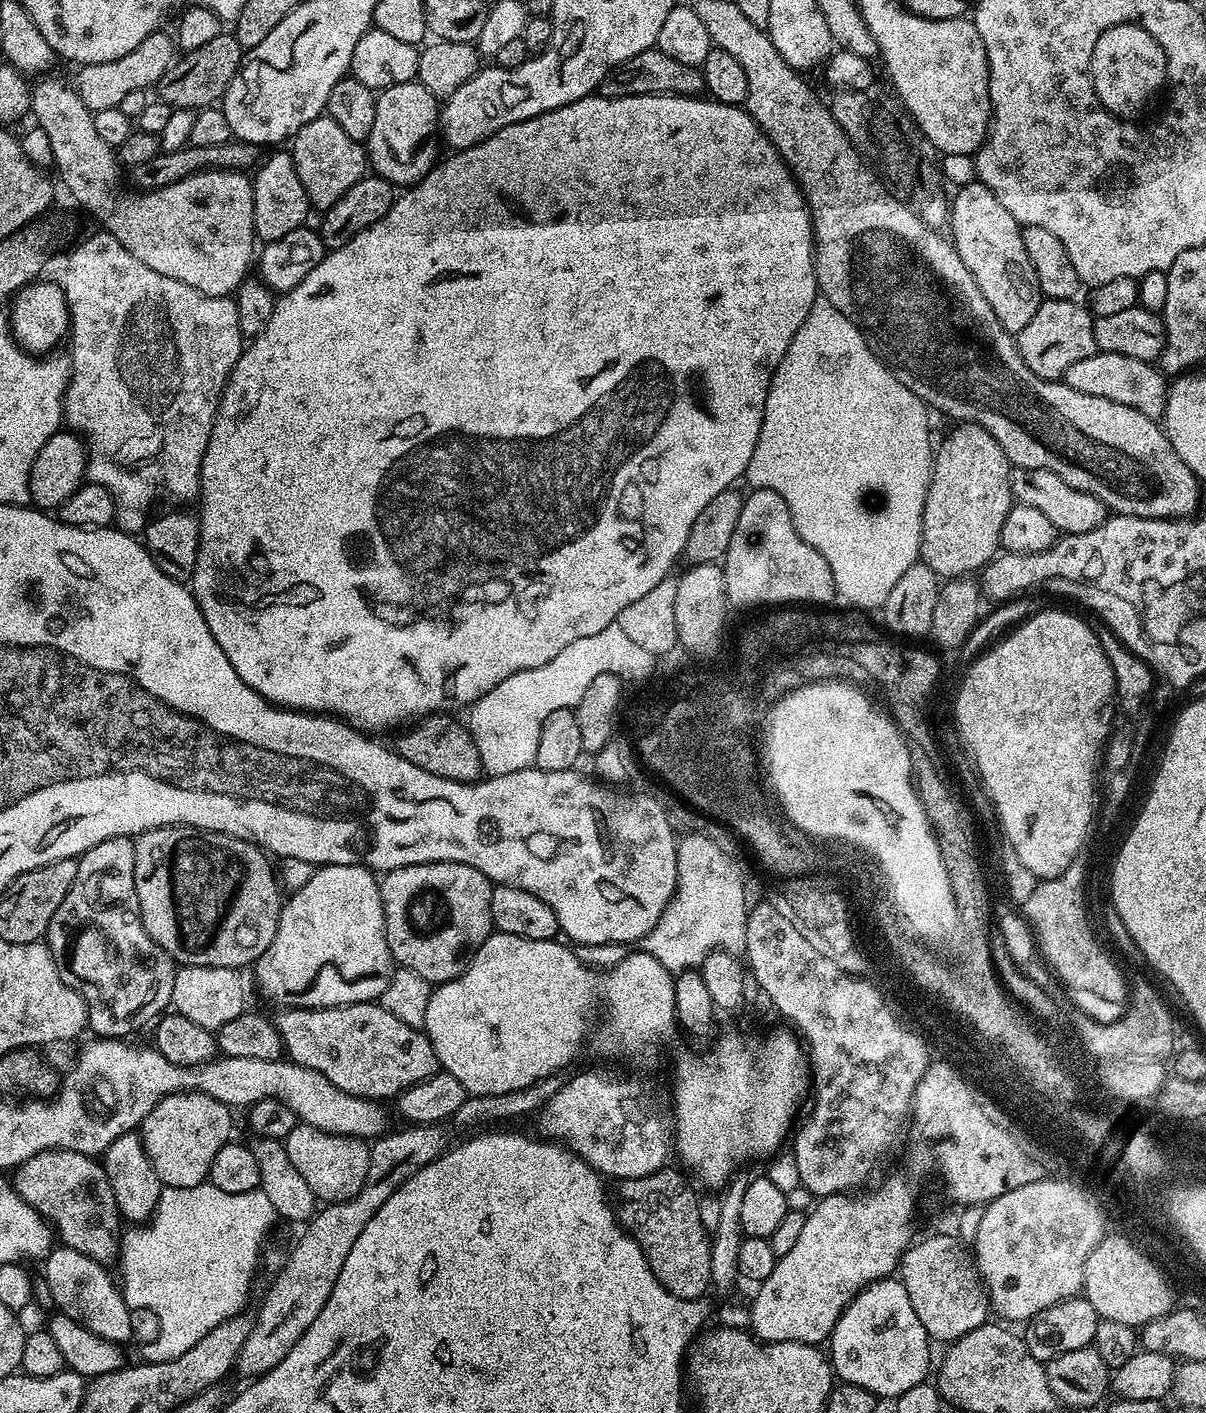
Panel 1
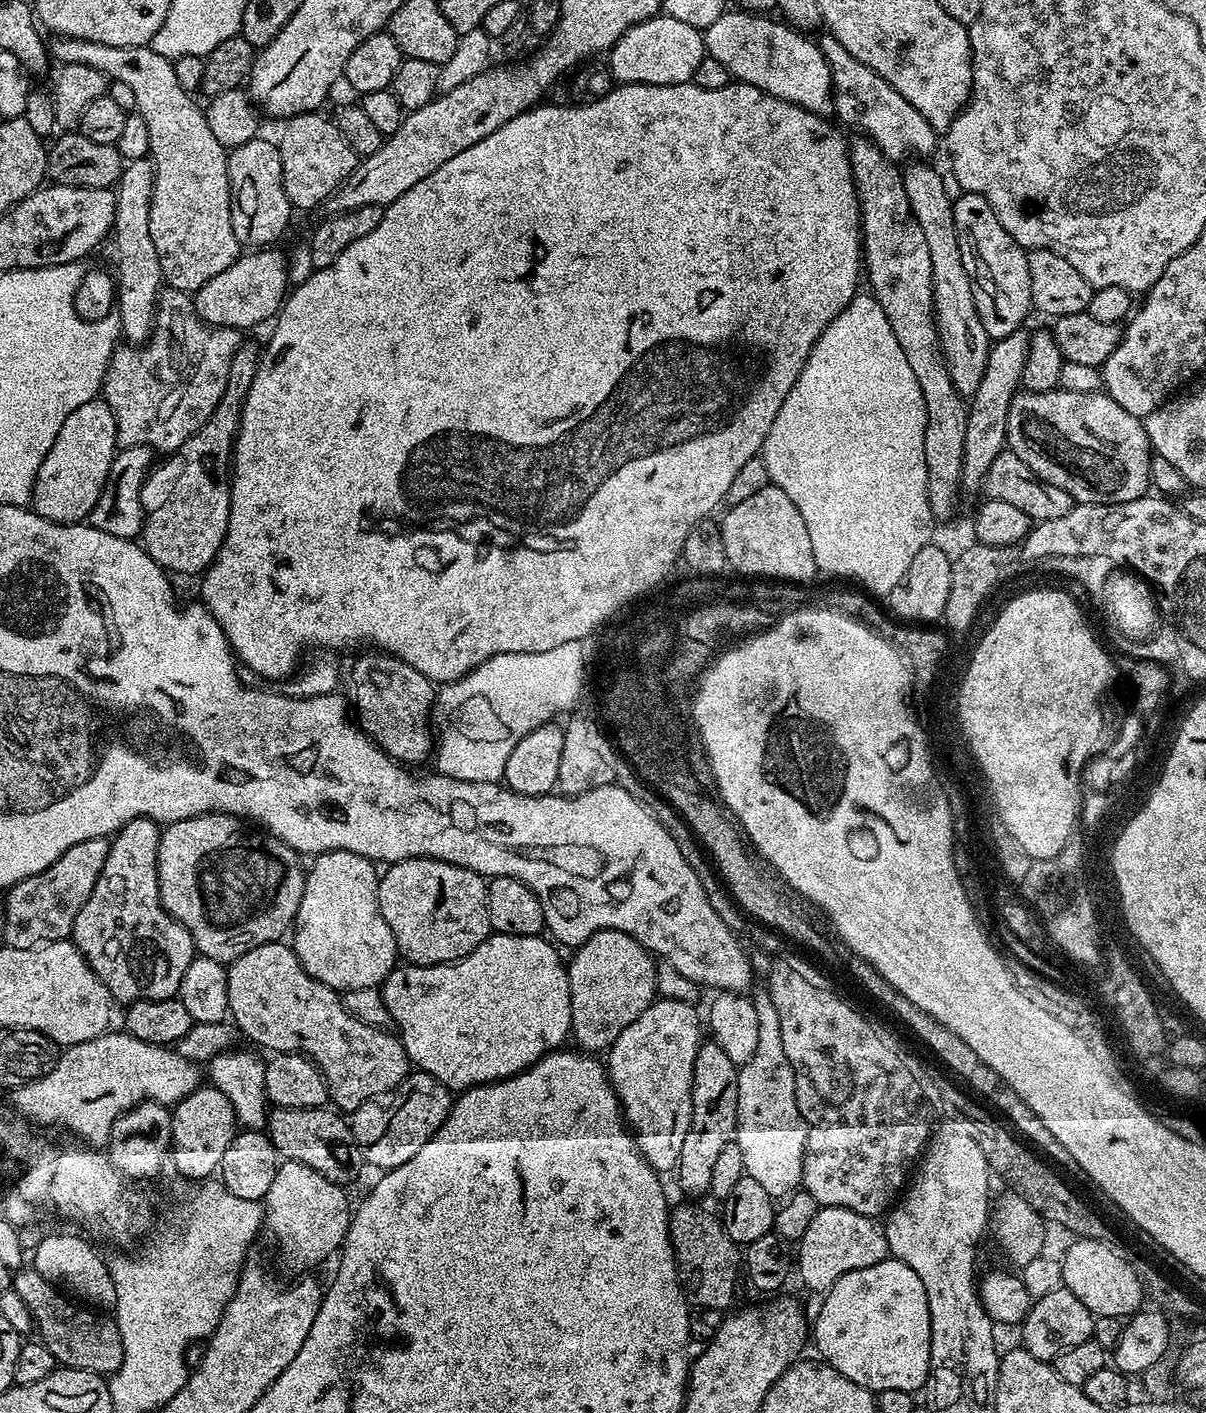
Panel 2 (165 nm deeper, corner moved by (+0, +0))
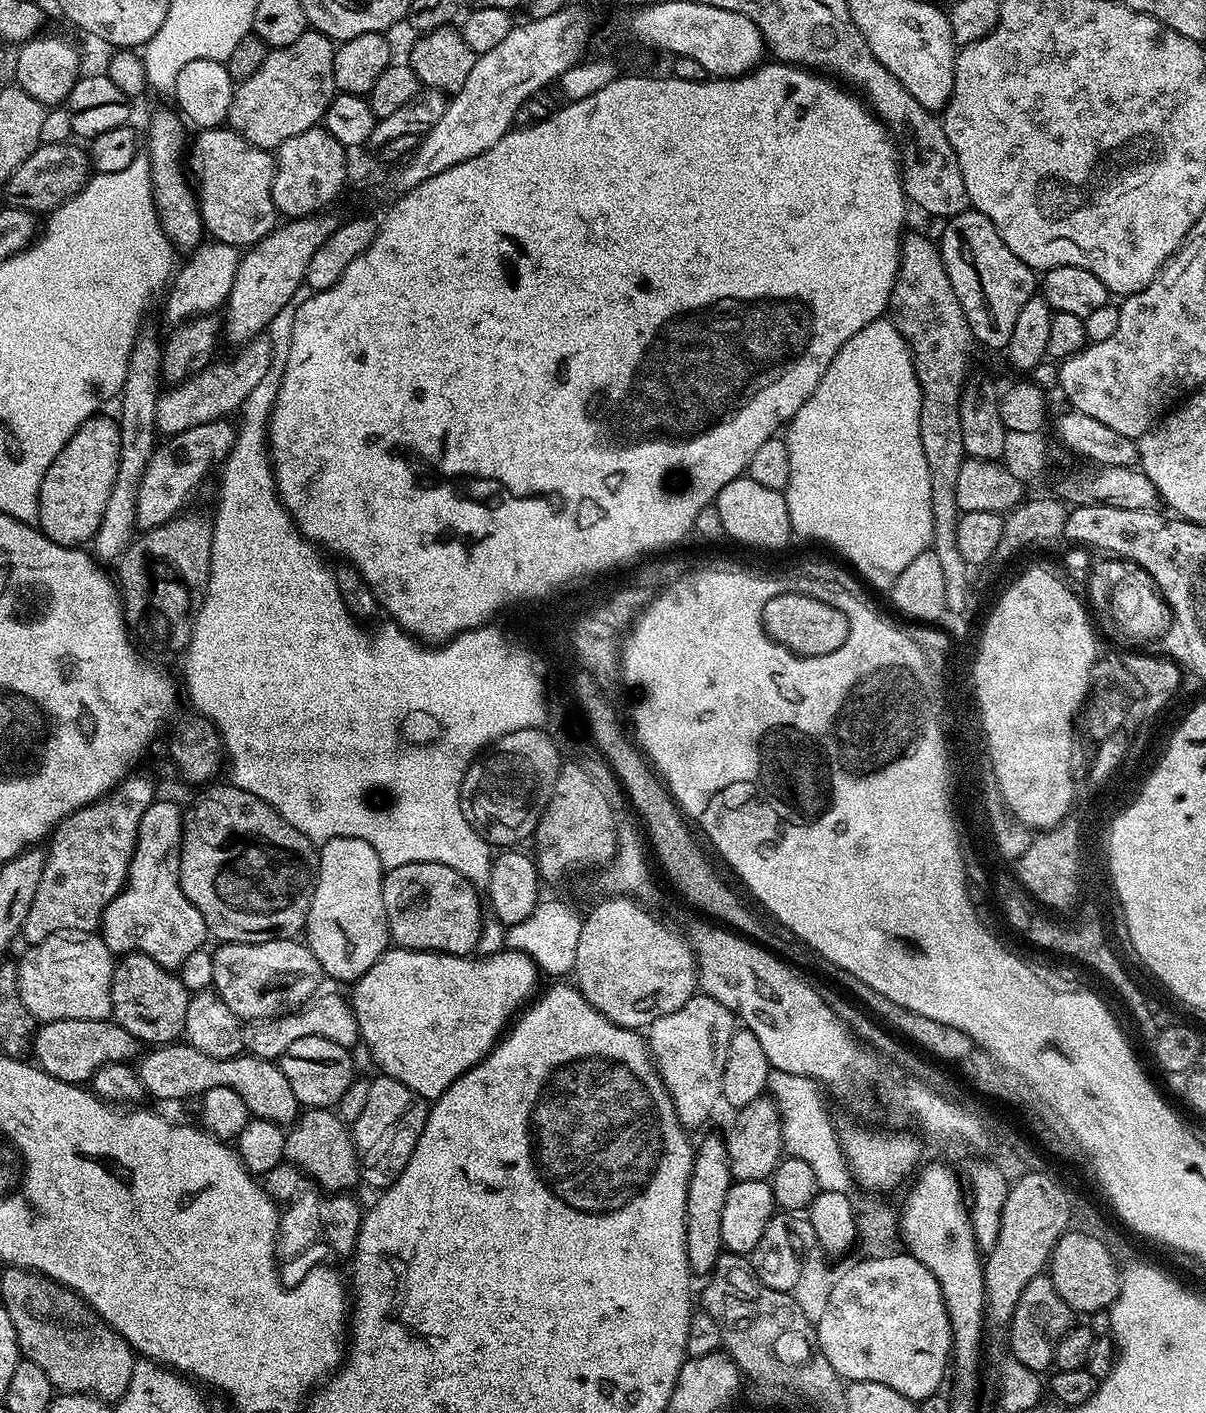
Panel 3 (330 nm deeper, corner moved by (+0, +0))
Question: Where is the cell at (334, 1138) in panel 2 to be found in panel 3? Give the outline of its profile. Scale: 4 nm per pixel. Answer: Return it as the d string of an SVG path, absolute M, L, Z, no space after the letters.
M173 1042L145 1051L138 1060L138 1073L145 1093L156 1100L184 1100L187 1096L200 1098L221 1084L242 1094L249 1113L257 1120L291 1126L296 1123L296 1117L302 1111L302 1105L294 1098L294 1090L290 1090L290 1082L286 1082L286 1074L282 1074L279 1063L251 1054L214 1058L202 1054L202 1050L193 1044Z

